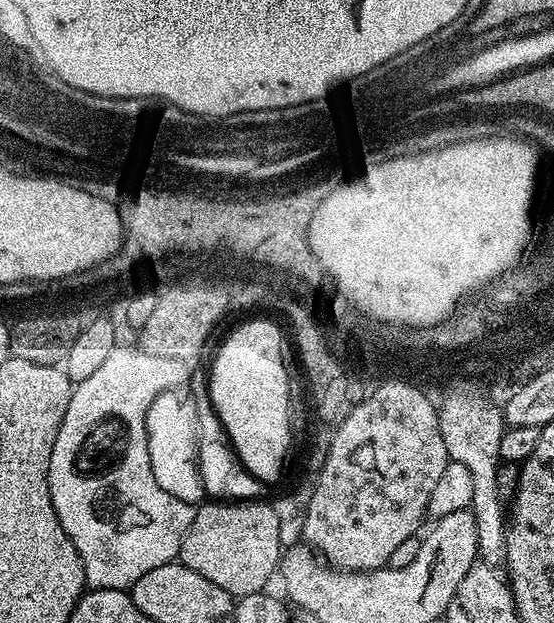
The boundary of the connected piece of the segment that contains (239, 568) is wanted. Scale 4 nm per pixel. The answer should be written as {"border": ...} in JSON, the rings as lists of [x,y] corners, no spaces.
{"border":[[[202,502],[183,537],[179,561],[234,597],[265,591],[269,578],[278,574],[283,546],[281,519],[271,504],[263,502]]]}

